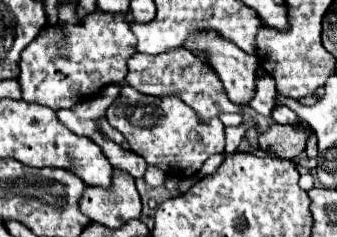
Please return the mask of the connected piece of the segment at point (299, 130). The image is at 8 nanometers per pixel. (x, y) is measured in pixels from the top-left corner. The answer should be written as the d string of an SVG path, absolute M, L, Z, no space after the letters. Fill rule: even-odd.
M273 123L265 133L259 135L259 147L277 159L293 159L305 151L309 133L313 131L309 127L305 129L305 125L297 127Z

